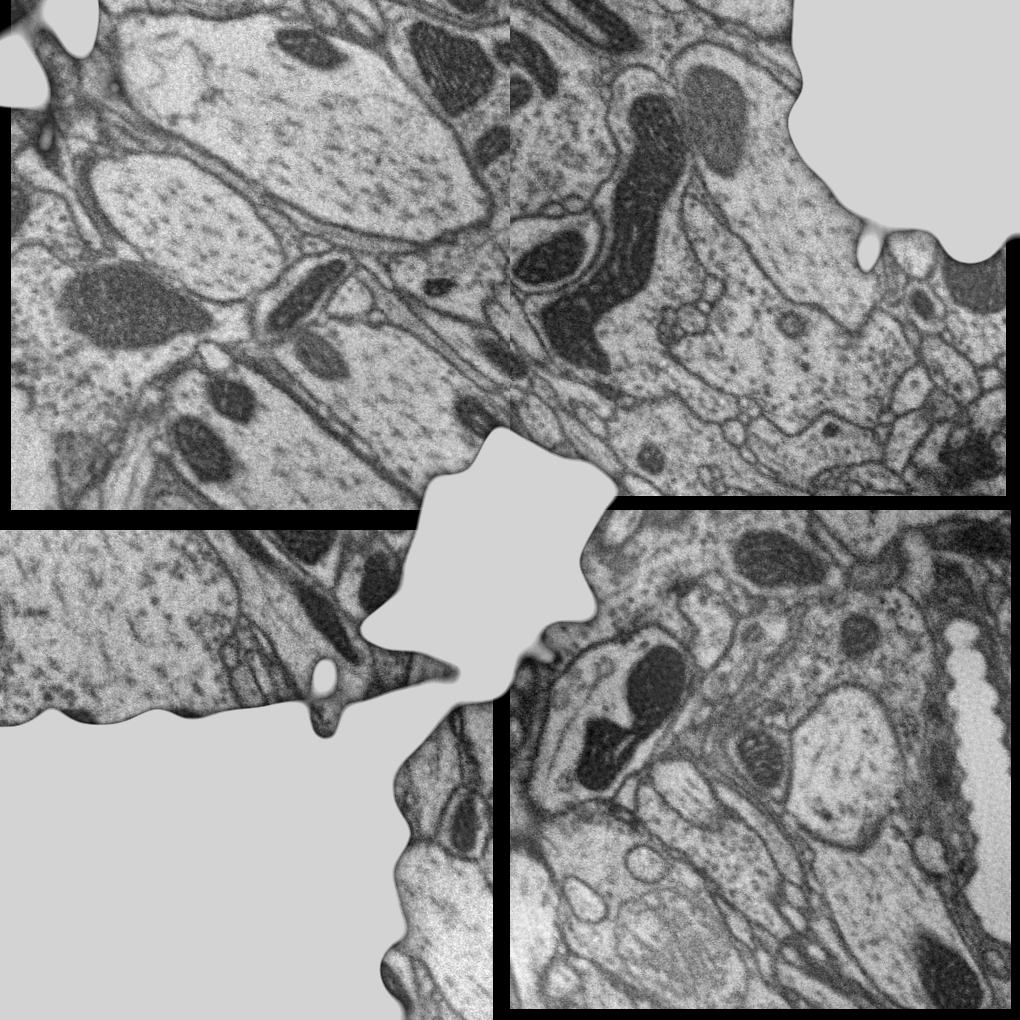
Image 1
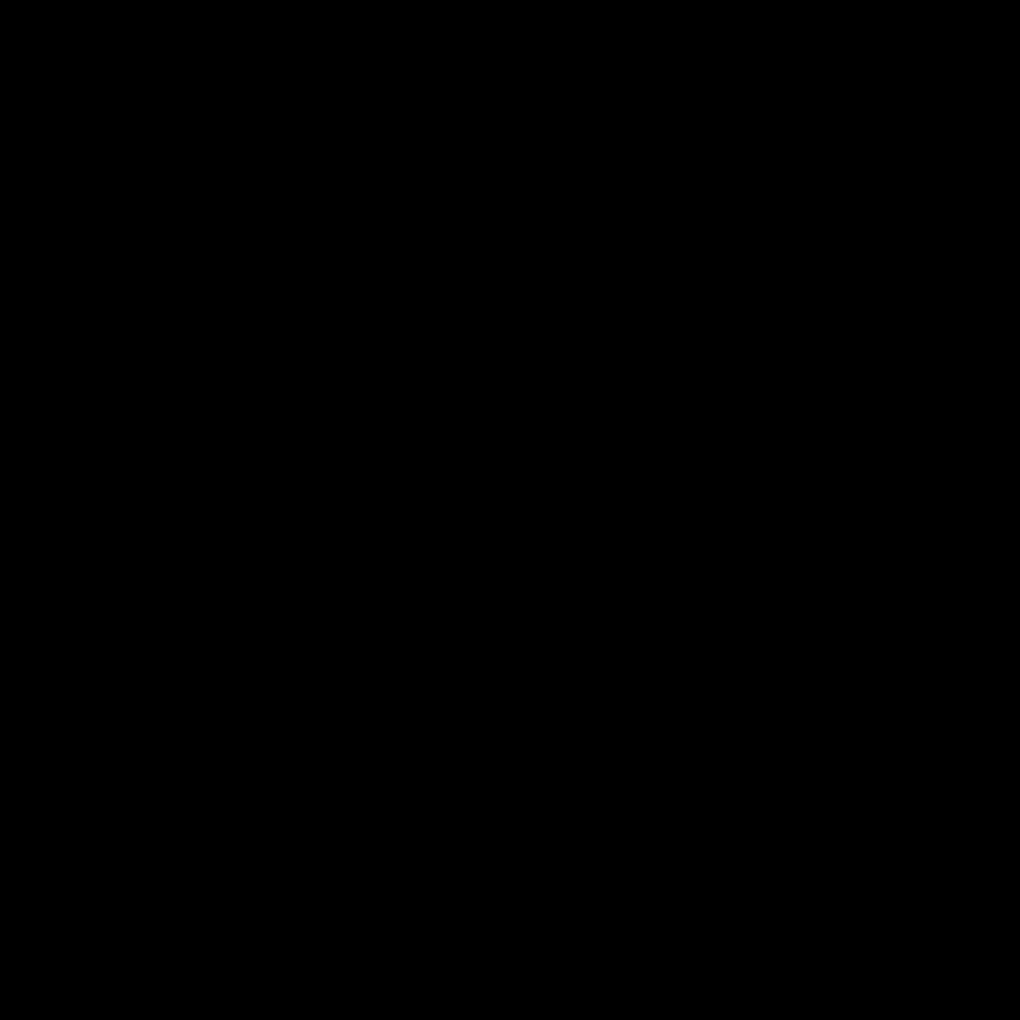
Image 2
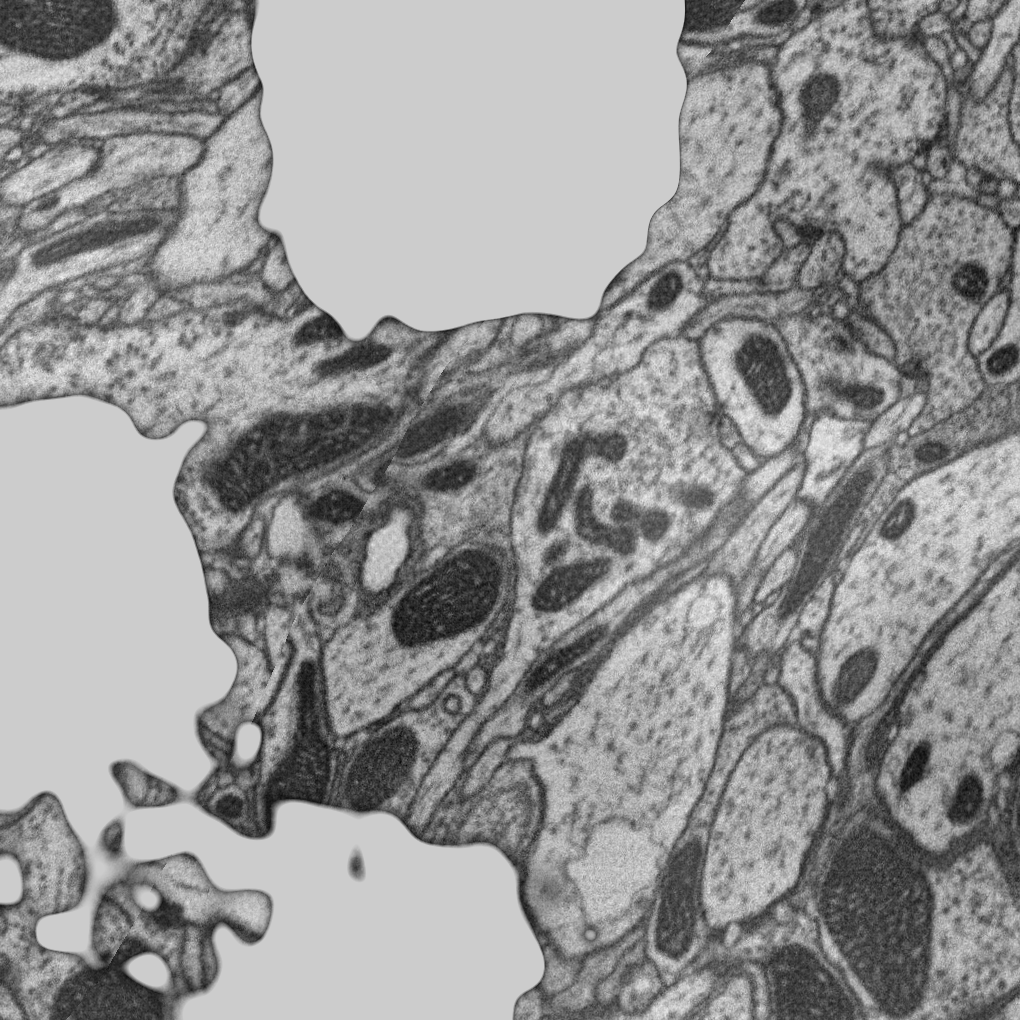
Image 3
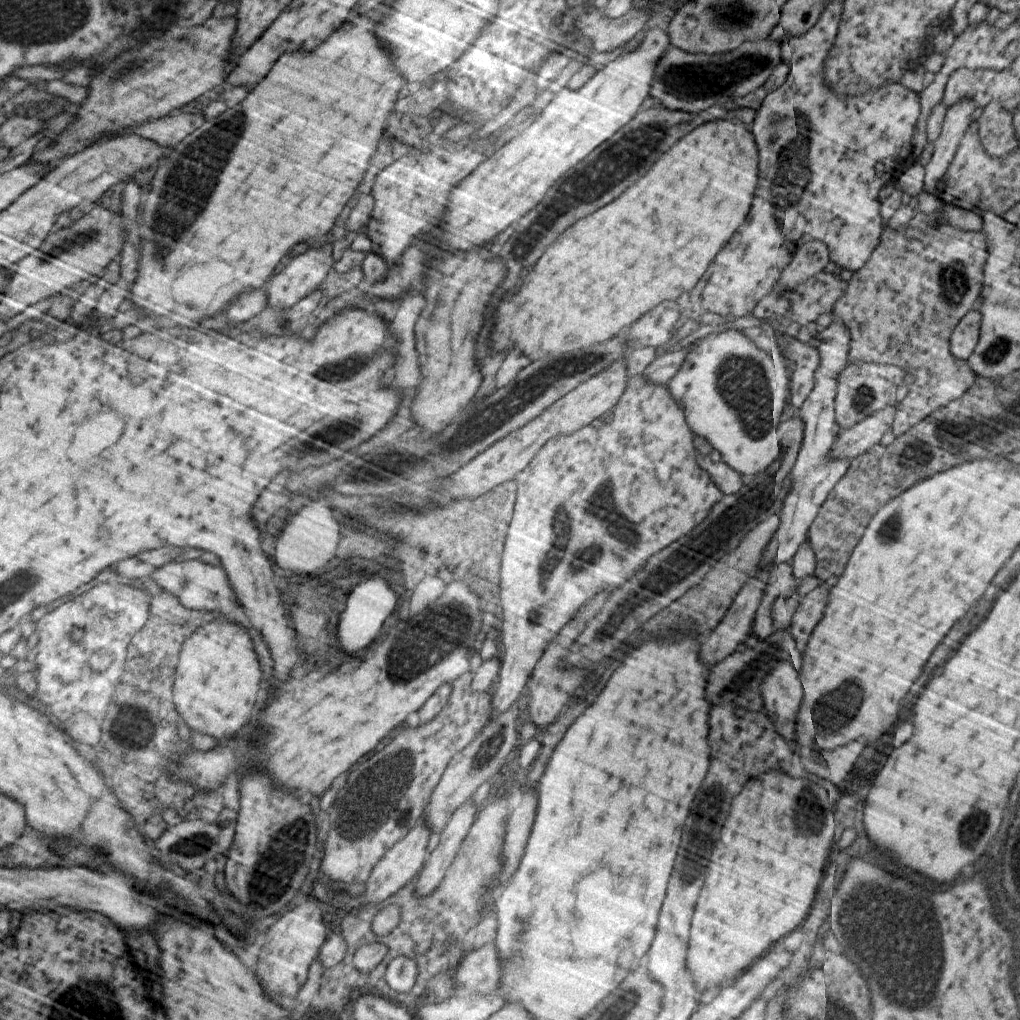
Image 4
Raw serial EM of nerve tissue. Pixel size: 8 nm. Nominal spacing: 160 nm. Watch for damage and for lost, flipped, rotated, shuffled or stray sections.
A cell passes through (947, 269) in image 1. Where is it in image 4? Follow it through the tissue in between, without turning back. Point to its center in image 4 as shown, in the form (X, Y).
(747, 8)

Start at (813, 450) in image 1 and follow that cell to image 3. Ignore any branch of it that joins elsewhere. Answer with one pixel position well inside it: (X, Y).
(983, 137)

